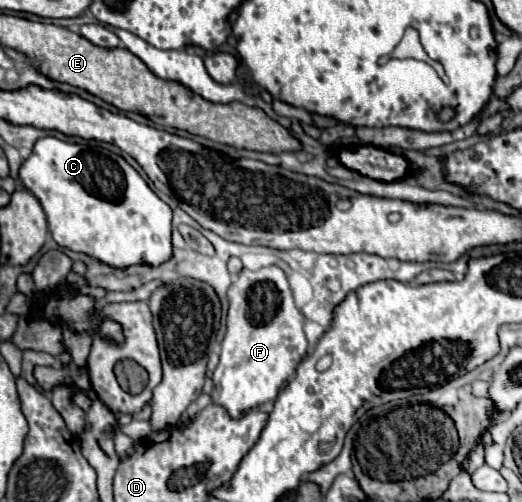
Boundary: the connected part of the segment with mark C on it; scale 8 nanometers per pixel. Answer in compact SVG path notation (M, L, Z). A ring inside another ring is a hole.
M53 136L41 138L33 146L31 156L23 162L19 178L21 186L41 202L49 222L49 232L61 248L87 254L119 270L139 264L161 266L163 262L171 260L171 208L147 186L147 182L139 176L135 168L131 168L121 156L109 152L107 148L91 148L75 142L63 142Z

